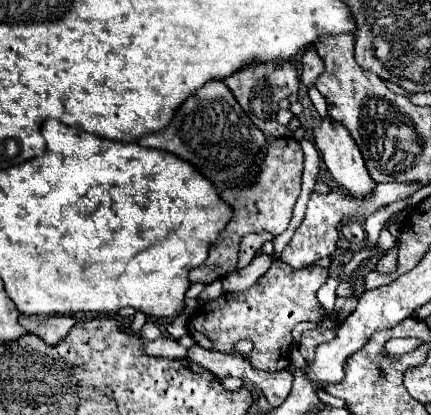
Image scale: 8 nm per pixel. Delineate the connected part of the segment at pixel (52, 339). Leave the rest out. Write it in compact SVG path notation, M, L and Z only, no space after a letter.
M20 316L20 324L24 328L28 328L30 334L40 336L48 344L56 344L74 326L74 318L70 318L70 316L38 316L38 318Z

